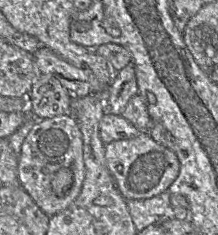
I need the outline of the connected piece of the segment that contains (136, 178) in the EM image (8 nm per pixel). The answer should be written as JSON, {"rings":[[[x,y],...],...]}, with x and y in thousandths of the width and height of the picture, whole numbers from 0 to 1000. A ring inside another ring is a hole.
{"rings":[[[647,557],[601,591],[532,596],[482,613],[482,672],[528,783],[578,851],[679,847],[766,813],[826,723],[812,660],[720,609],[679,557]]]}

